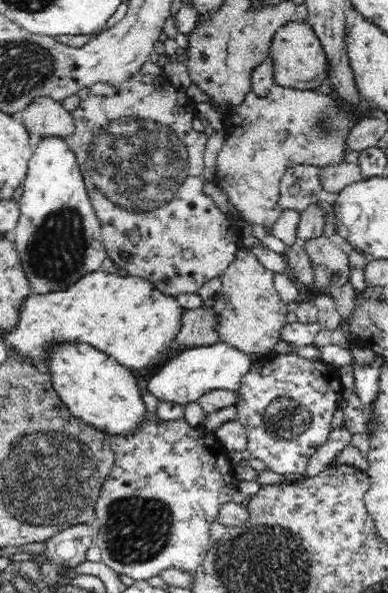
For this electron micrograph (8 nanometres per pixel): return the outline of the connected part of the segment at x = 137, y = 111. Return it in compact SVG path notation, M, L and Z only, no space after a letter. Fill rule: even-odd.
M149 61L121 85L91 86L87 99L80 101L72 117L74 130L66 142L77 158L89 201L101 224L106 255L116 267L147 278L161 293L170 296L195 293L209 279L223 275L240 247L239 232L205 193L209 182L204 177L203 155L208 137L191 126L196 104L186 92L166 79L161 66ZM123 254L131 254L131 261L122 259Z

